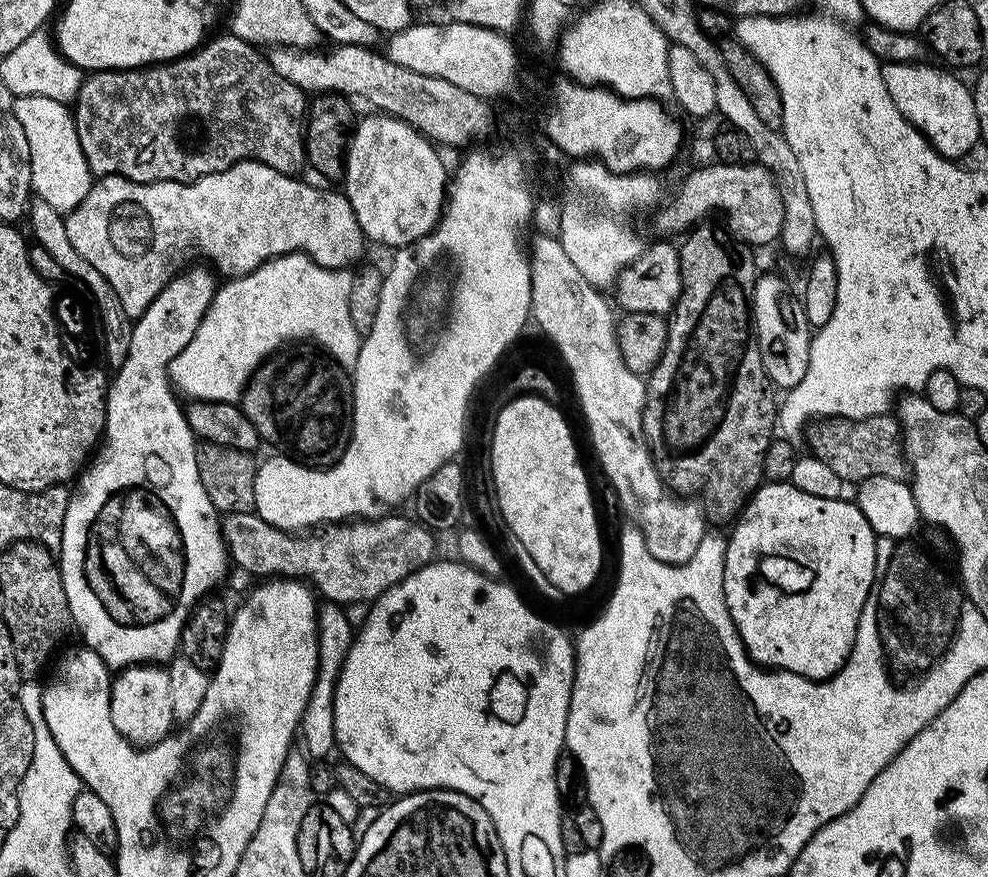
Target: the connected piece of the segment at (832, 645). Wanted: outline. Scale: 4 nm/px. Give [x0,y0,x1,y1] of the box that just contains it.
[724,482,878,680]

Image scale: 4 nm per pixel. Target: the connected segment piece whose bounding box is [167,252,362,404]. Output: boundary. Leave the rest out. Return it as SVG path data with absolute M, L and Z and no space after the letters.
M292 252L289 256L275 256L267 260L246 276L237 276L221 283L194 338L190 338L186 350L182 350L182 354L178 354L178 358L168 365L171 383L179 391L181 388L192 400L217 400L231 404L243 397L244 387L248 385L256 367L293 342L311 342L327 355L329 352L332 356L328 356L341 368L355 368L362 333L354 326L354 322L350 322L348 299L351 281L352 272L348 268L323 268L304 253Z

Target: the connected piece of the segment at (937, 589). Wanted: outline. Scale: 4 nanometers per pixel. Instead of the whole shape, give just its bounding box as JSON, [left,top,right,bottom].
[876,542,966,674]

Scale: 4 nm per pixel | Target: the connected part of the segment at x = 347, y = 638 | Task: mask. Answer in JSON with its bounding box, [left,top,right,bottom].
[300,602,354,760]

